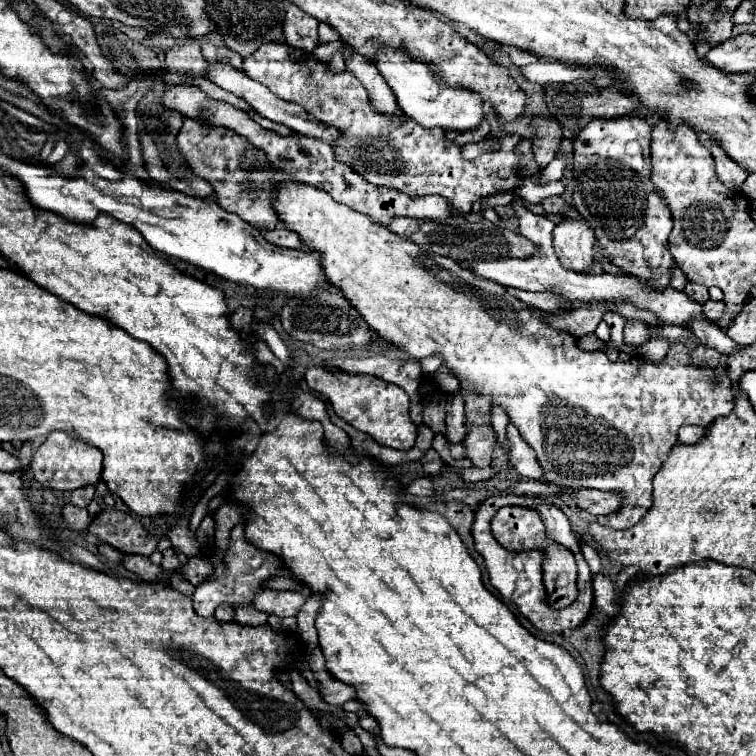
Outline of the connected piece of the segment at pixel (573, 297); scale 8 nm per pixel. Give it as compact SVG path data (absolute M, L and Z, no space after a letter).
M513 201L511 207L515 209L515 217L519 219L520 234L537 245L535 253L529 259L499 259L499 261L487 261L487 263L473 263L471 269L475 271L475 275L479 275L483 279L491 279L495 283L503 283L503 287L517 287L517 289L525 289L525 291L551 291L557 295L565 295L565 299L569 299L569 301L581 301L581 303L625 301L639 309L655 313L657 319L665 325L689 325L693 319L705 319L703 303L691 299L687 293L677 291L673 287L665 287L663 291L659 291L659 289L651 287L647 281L637 279L635 275L627 275L627 273L621 273L621 275L589 273L587 275L587 273L575 273L575 271L563 269L553 251L555 223L549 221L547 217L531 213L521 201Z

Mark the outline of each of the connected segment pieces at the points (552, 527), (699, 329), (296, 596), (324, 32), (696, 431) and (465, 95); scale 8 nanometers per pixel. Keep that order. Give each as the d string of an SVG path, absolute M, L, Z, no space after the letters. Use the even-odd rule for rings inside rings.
M541 515L541 521L547 527L547 539L567 547L575 555L575 543L579 543L571 531L571 525L565 515Z
M695 323L695 327L691 327L691 331L703 345L713 347L723 355L733 355L735 351L743 349L733 339L727 339L727 335L723 335L723 329L717 327L717 323Z
M263 589L255 599L253 605L259 611L265 611L269 615L277 617L295 617L299 609L305 603L305 595L299 591L273 591L273 589Z
M319 23L319 41L321 43L325 43L325 41L337 41L337 39L341 39L341 37L339 37L339 33L331 25Z
M683 425L679 429L679 441L681 443L697 443L705 437L707 429L705 427L693 427L693 425Z
M385 49L377 55L375 63L381 75L387 79L387 83L395 91L399 107L405 111L409 119L417 121L419 125L427 129L433 129L433 127L455 129L463 133L463 131L473 131L483 123L485 115L483 115L481 99L471 91L445 85L423 61L411 59L407 53L401 53L401 51Z

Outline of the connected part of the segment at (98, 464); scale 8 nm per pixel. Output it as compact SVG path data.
M65 431L49 433L47 439L41 443L41 447L35 451L31 461L35 479L57 491L75 491L85 485L97 485L101 481L101 467L103 467L101 449L89 443L71 439Z

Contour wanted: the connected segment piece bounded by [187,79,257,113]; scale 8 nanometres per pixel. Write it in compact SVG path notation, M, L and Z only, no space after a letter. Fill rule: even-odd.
M195 79L195 81L187 81L187 83L193 83L193 85L201 87L203 91L209 91L213 99L221 99L221 101L225 101L225 103L229 103L229 105L235 105L237 109L247 109L249 113L257 113L245 99L241 99L241 97L237 97L237 95L221 89L219 85L211 83L211 81L207 81L207 79Z

